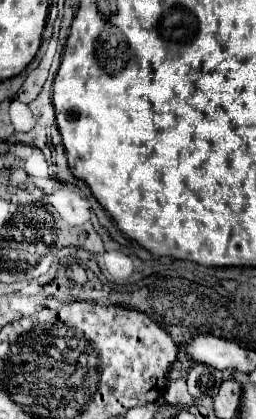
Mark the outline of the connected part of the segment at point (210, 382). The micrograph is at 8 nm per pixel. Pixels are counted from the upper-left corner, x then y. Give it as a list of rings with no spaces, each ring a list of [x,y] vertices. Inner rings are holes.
[[[198,363],[190,375],[188,375],[188,391],[192,397],[196,399],[202,399],[202,397],[214,397],[218,393],[218,387],[230,379],[230,371],[218,371],[210,365],[204,365],[204,363]]]

